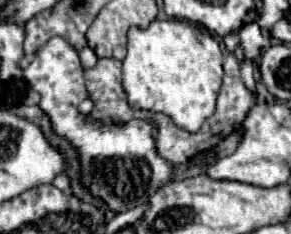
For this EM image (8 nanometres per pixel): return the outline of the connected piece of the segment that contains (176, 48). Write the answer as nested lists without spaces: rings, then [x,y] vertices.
[[[155,19],[147,29],[133,27],[129,31],[127,57],[123,59],[123,91],[133,109],[165,113],[177,127],[193,133],[199,131],[203,121],[215,111],[217,93],[223,83],[221,61],[223,61],[221,47],[207,31],[179,19],[167,19],[167,21]]]

